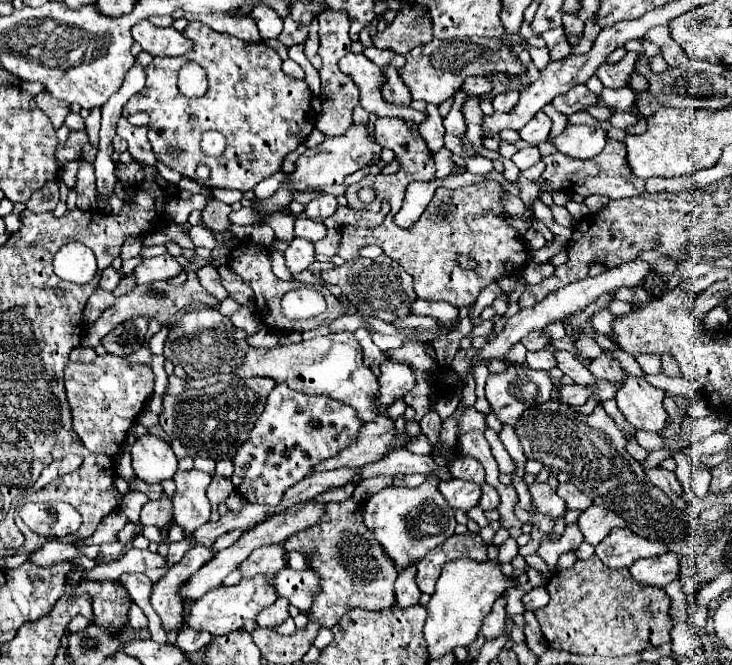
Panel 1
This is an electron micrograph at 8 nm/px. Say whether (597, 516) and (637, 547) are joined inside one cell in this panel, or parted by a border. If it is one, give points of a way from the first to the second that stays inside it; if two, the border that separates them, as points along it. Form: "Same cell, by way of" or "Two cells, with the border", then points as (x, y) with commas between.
Two cells, with the border (595, 547), (608, 534), (610, 534), (612, 530), (627, 527)

